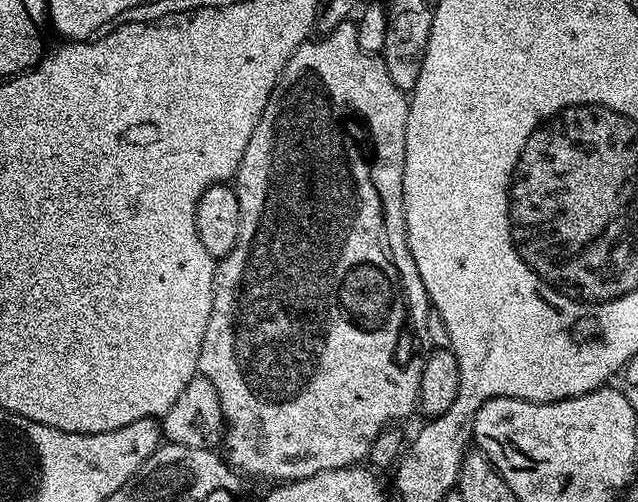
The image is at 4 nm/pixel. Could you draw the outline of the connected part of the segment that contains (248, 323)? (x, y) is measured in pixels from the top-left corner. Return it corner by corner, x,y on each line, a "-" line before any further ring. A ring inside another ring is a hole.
349,20
338,24
328,34
322,34
313,37
311,40
302,43
290,56
254,132
250,136
250,144
246,144
246,152
242,152
240,166
236,169
234,179
234,189
238,196
238,208
240,209
240,235
238,244
224,258
219,259
216,264
216,275
214,276
214,292
212,293
212,311
210,320
206,324
206,336
202,336
202,348
198,356
196,369
199,377
210,380
214,384
214,392
218,392
218,400
222,404
222,416
224,417
224,437
222,439
222,454
229,466
243,475
253,474
256,478
273,478
271,481
276,484
286,482
297,482
303,478
314,476
318,472
326,472
334,468
346,468
363,463
370,452
370,444
383,430
389,429
393,424
400,424
403,418
408,418
418,410
420,401
420,385
422,384
422,368
426,368
426,360
430,353
430,343
428,341
428,329
426,328
426,316
430,309
428,293
422,284
422,280
413,273
414,267
409,261
407,252
408,239
404,233
403,225
396,224
391,230
384,222
397,221
397,211
401,209
404,201
404,161
406,160
406,124
408,123
409,99
405,91
399,90
390,80
390,72
386,72
386,64
383,57
367,54
358,44
358,32
356,31
356,22

